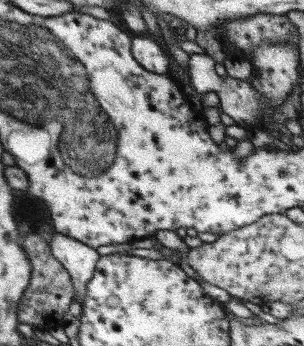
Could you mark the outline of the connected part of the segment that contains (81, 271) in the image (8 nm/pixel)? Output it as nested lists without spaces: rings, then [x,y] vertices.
[[[57,232],[49,242],[51,255],[59,261],[71,275],[74,288],[74,300],[83,307],[87,295],[87,284],[95,274],[96,264],[101,256],[96,248],[88,247],[76,239]]]

